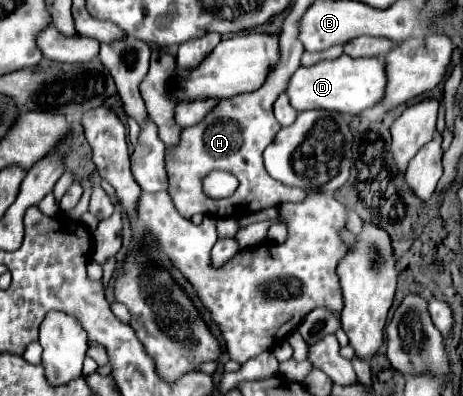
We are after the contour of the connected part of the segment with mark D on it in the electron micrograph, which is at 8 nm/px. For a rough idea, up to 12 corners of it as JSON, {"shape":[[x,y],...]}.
{"shape":[[382,57],[300,67],[296,111],[360,115],[386,93]]}

